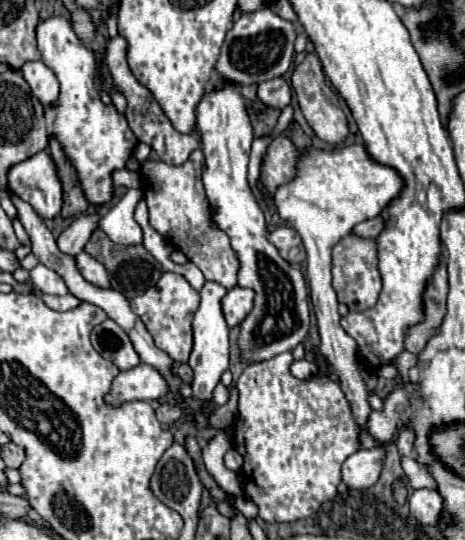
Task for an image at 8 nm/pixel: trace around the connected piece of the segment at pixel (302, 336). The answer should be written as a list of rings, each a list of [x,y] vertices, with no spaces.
[[[218,79],[200,99],[196,107],[196,131],[200,137],[200,149],[204,153],[204,189],[210,197],[210,205],[216,209],[214,221],[220,231],[224,231],[230,237],[230,243],[240,259],[240,273],[238,273],[238,285],[250,287],[256,291],[254,309],[250,315],[240,323],[240,337],[238,345],[242,351],[242,357],[246,361],[266,361],[274,355],[280,355],[284,351],[292,351],[298,343],[306,341],[310,337],[310,309],[308,309],[308,289],[302,273],[294,267],[290,267],[280,255],[278,249],[268,241],[266,235],[266,223],[262,207],[258,205],[252,189],[248,187],[248,157],[250,157],[250,145],[252,145],[252,123],[246,113],[246,101],[240,91],[240,87],[232,81]]]

